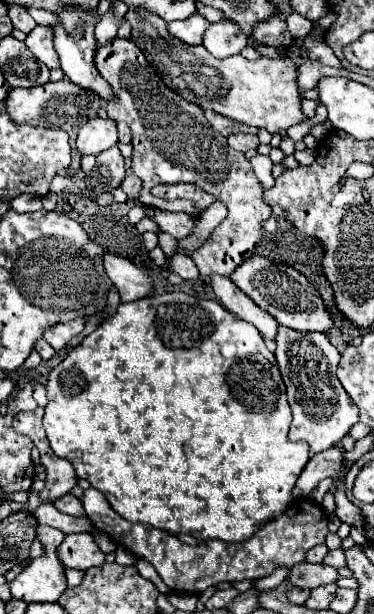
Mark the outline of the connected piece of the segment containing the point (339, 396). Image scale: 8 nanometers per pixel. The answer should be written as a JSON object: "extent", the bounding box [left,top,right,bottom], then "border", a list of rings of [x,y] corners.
{"extent":[276,328,358,452],"border":[[[278,328],[276,336],[276,360],[288,390],[288,402],[292,406],[294,420],[290,424],[290,440],[308,442],[312,452],[322,452],[338,444],[358,422],[356,404],[350,400],[336,376],[340,352],[330,344],[322,332],[296,332],[292,328]]]}

